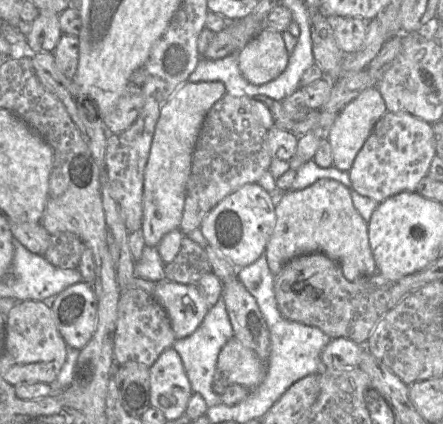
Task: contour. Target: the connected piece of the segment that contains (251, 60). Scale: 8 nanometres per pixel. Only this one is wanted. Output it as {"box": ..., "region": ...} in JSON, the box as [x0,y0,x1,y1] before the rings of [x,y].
{"box":[237,30,289,85],"region":[[[262,30],[237,52],[242,75],[255,85],[276,79],[286,69],[289,56],[282,33],[275,30]]]}

